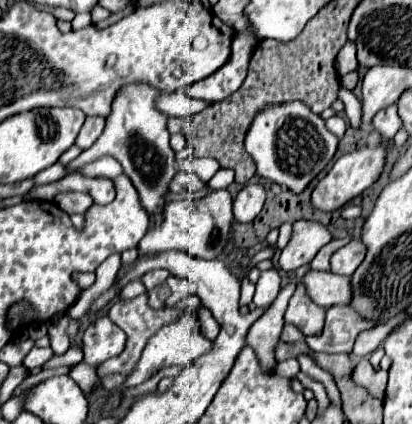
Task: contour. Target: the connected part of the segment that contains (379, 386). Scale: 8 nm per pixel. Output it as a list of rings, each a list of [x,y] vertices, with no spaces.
[[[361,359],[351,373],[351,379],[355,385],[367,389],[373,397],[383,397],[385,395],[385,385],[387,385],[387,371],[375,369],[369,359]]]

